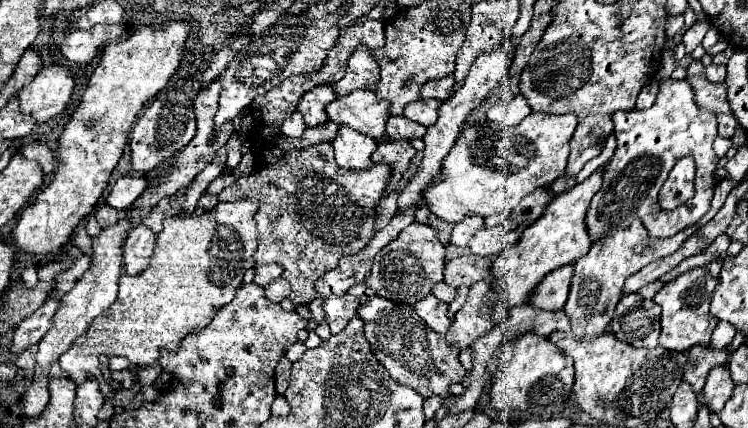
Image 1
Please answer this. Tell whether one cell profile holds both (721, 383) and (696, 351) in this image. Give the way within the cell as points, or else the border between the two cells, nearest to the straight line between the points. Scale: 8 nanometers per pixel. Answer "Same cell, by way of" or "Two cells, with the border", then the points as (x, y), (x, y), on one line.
Two cells, with the border (702, 392), (702, 389), (705, 387), (705, 382), (708, 373), (714, 367), (719, 367), (720, 365), (724, 366)

